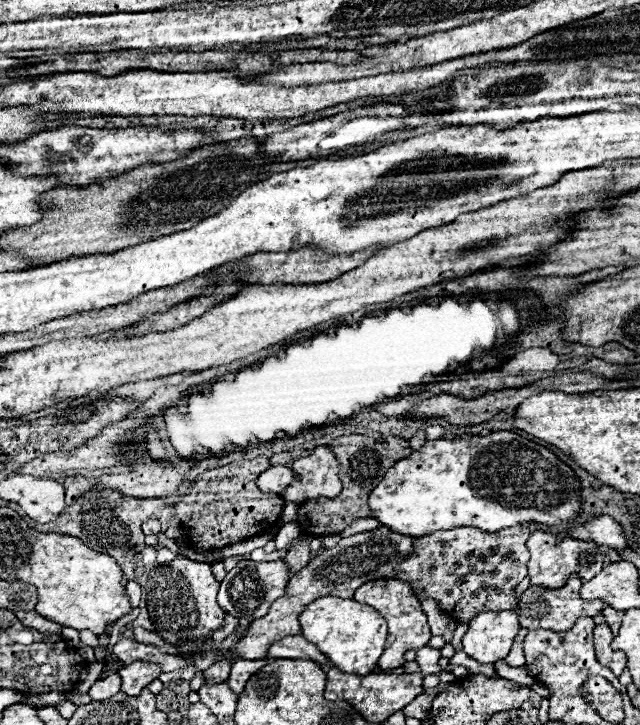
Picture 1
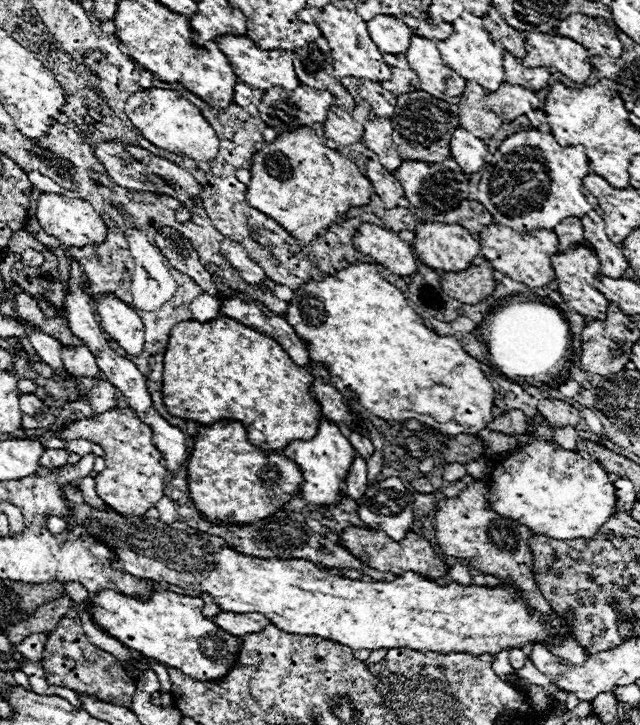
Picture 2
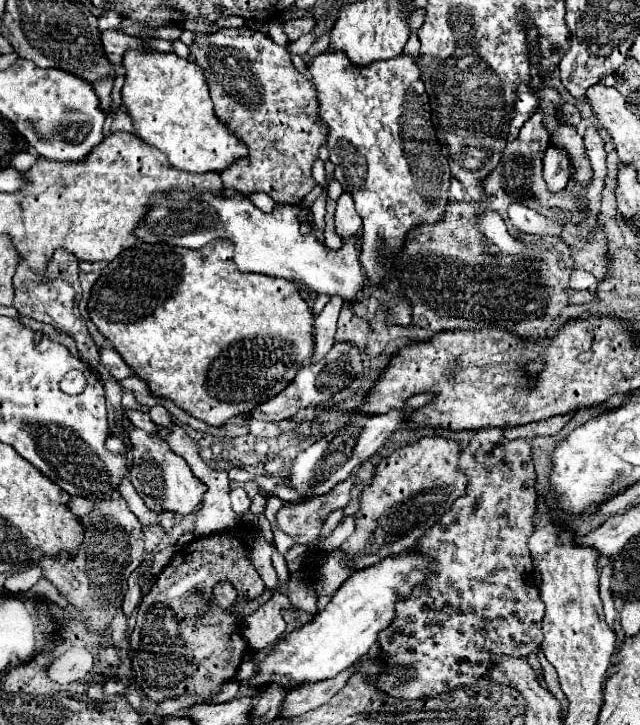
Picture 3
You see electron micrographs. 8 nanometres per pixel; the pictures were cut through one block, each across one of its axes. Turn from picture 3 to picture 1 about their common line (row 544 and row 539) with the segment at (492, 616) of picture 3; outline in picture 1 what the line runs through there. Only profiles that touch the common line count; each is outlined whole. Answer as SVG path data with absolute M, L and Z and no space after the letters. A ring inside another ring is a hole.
M516 524L494 534L470 526L438 530L414 540L412 554L396 566L396 578L410 582L422 596L436 600L456 622L468 622L472 616L488 612L488 608L516 608L518 598L514 596L514 588L528 576L528 536L528 524Z

